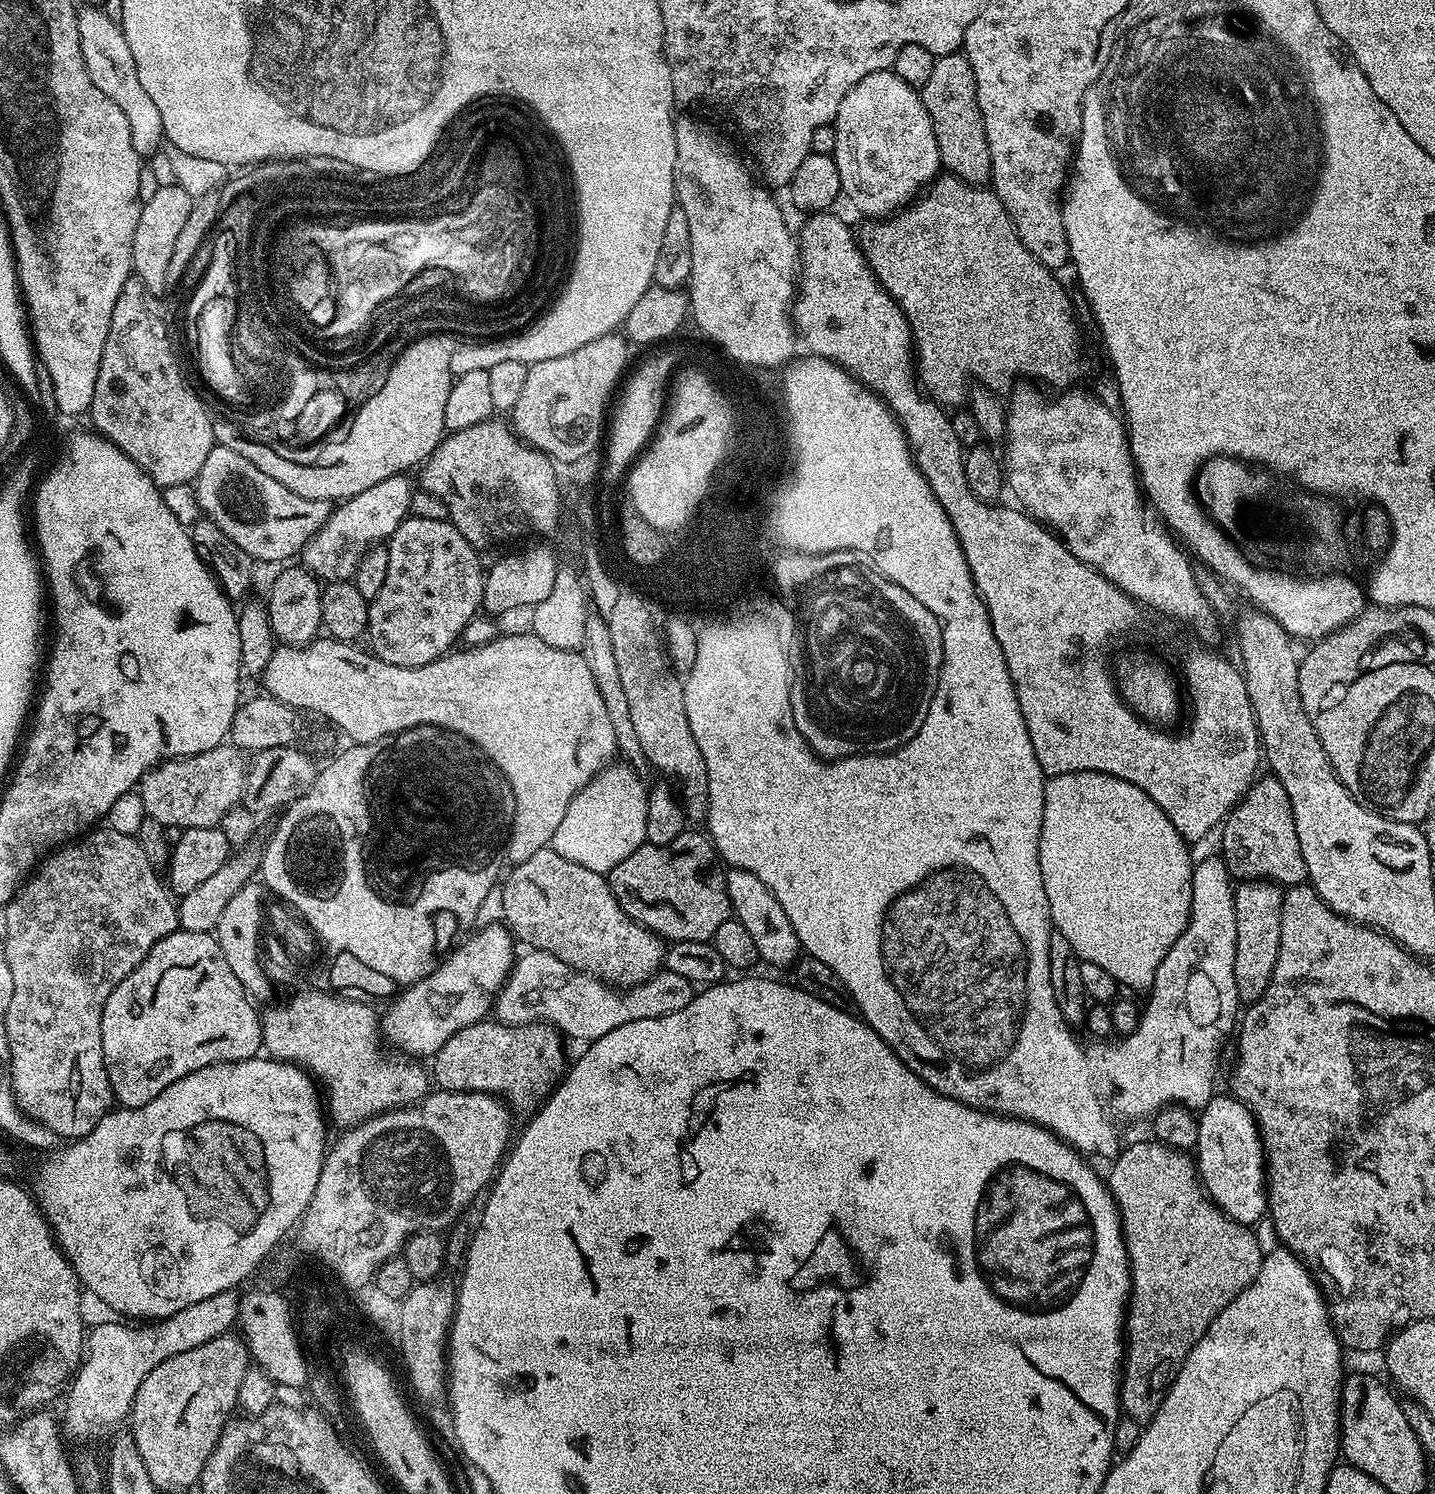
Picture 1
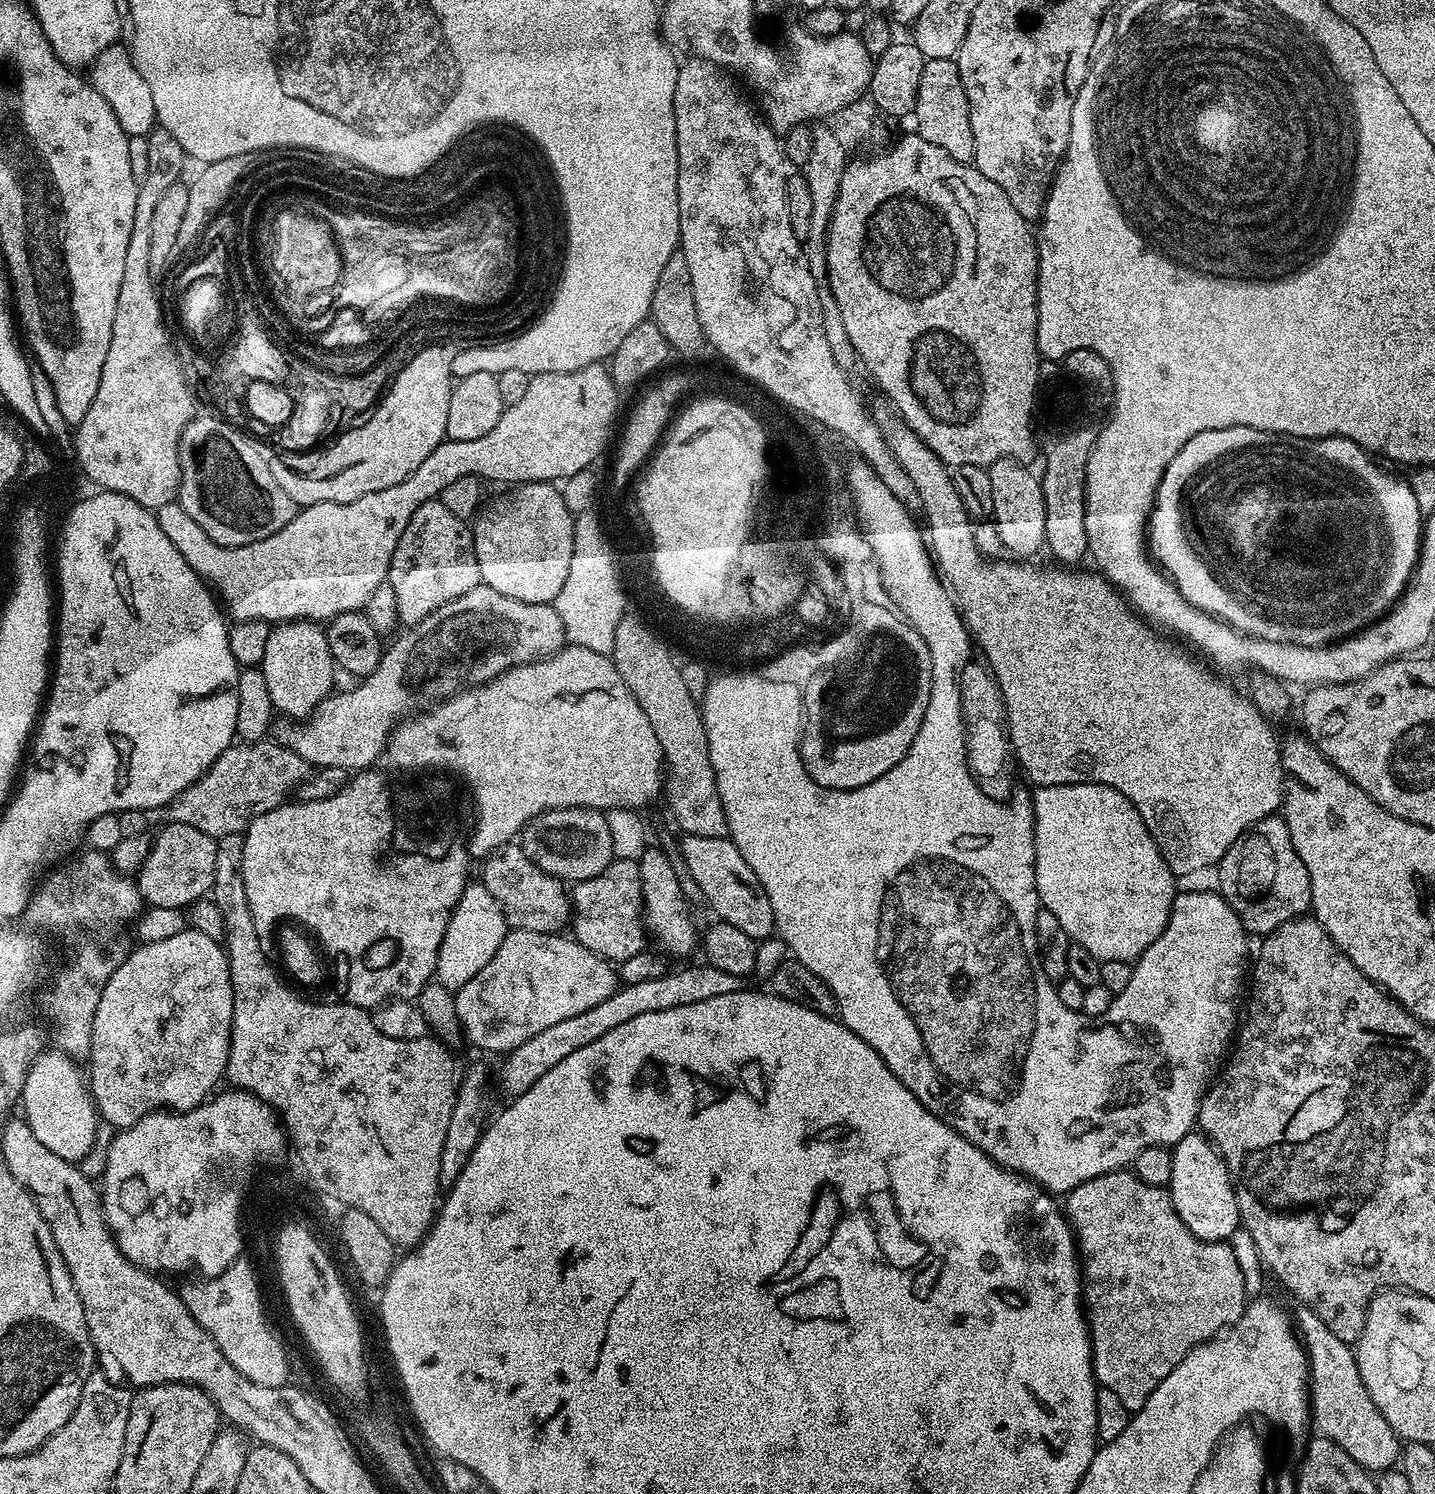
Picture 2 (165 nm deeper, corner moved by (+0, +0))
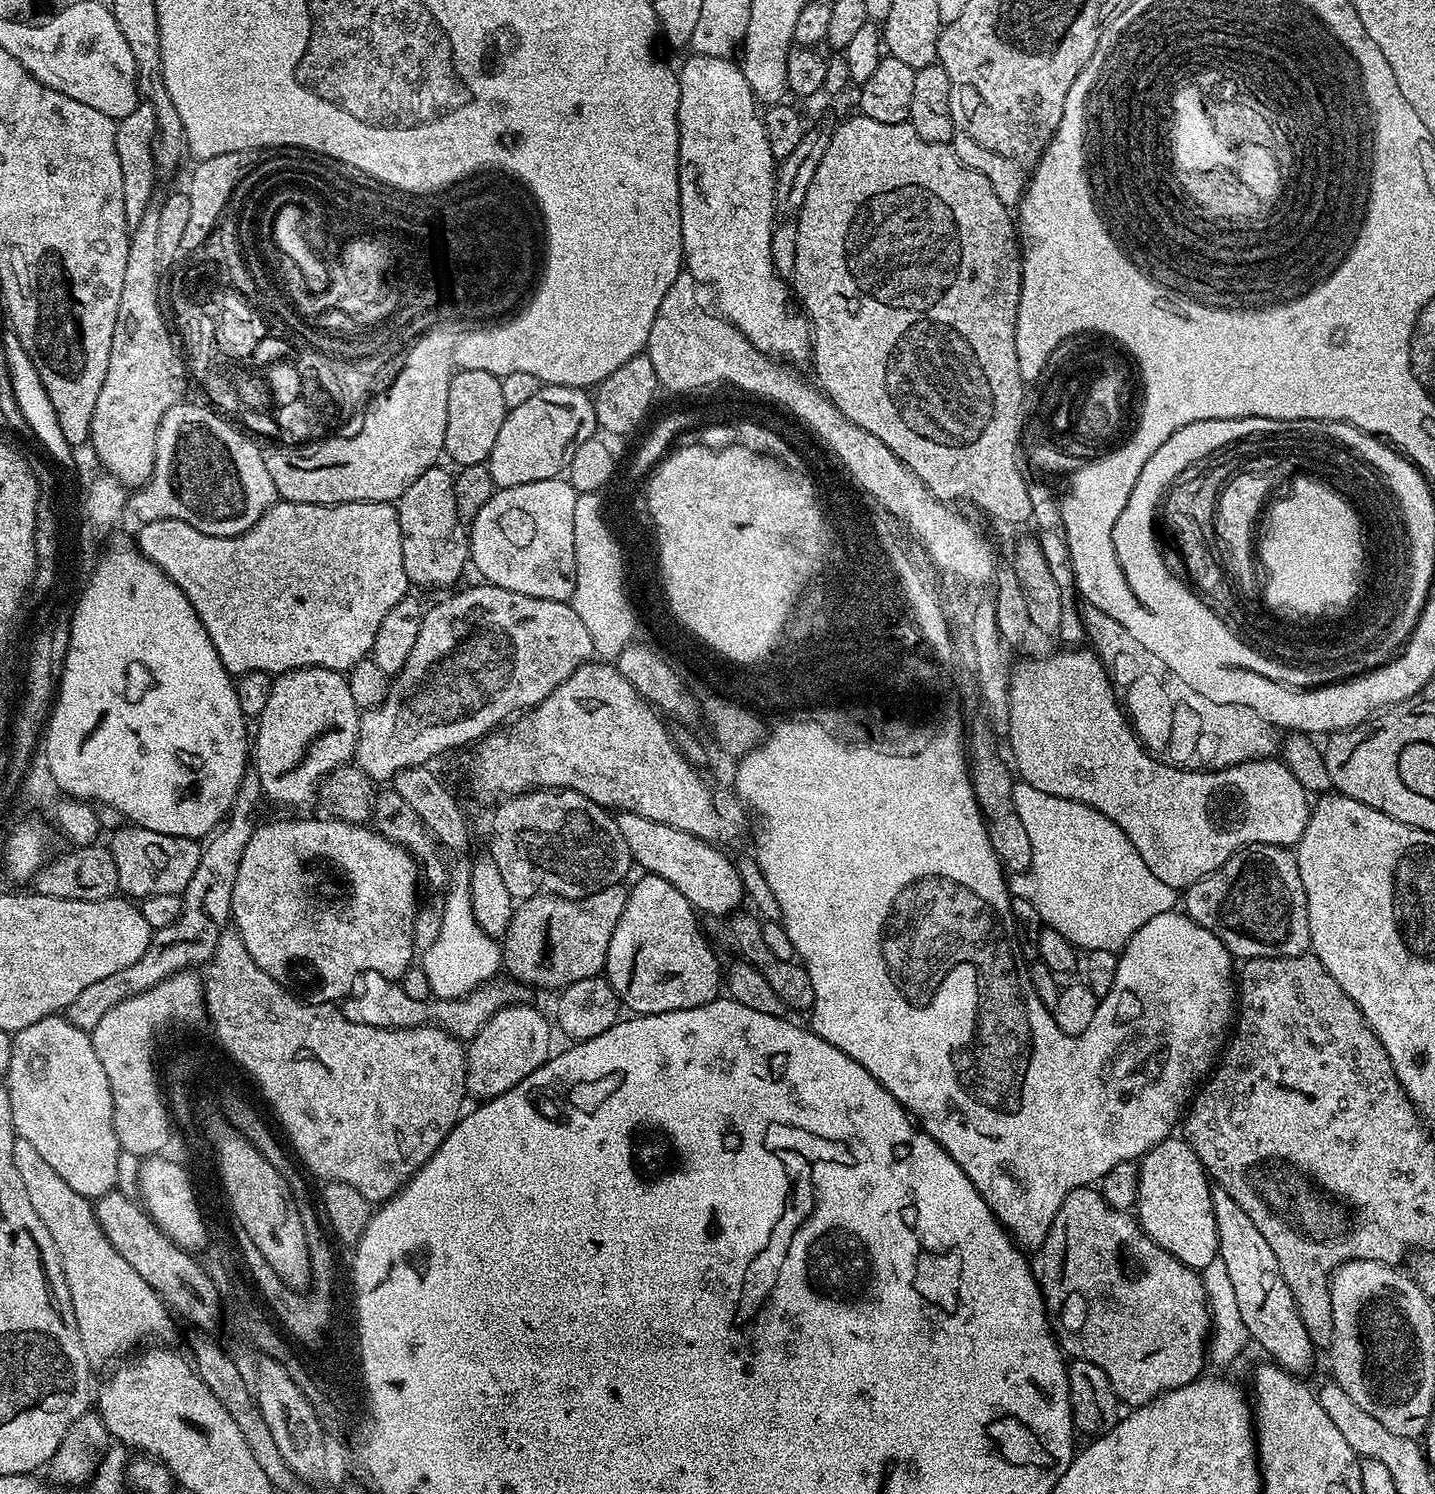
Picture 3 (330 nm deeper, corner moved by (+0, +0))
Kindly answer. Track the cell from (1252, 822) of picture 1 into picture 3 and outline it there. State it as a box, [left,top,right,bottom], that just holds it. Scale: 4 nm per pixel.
[1182,844,1312,961]

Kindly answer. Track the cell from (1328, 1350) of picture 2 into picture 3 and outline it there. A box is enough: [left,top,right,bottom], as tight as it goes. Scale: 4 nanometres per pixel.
[1212,1186,1314,1374]

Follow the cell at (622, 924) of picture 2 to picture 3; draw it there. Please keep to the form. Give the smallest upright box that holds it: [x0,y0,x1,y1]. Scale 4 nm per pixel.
[502,883,628,990]

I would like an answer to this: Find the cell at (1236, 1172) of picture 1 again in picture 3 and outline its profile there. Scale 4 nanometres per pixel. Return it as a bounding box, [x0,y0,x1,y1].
[1134,1138,1217,1270]

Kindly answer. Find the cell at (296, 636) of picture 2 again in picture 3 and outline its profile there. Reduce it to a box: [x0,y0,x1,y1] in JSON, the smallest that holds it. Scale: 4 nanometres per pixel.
[254,668,361,808]

